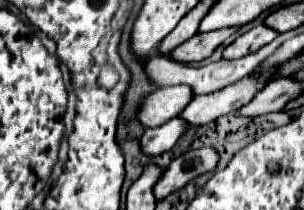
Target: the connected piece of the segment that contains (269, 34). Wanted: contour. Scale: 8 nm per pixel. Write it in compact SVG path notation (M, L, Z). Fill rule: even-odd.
M258 25L254 27L252 31L240 35L234 43L230 43L226 49L224 49L224 59L234 59L234 57L244 57L248 53L254 53L258 51L260 47L268 45L270 41L274 41L278 37L278 31L270 29L268 25Z

